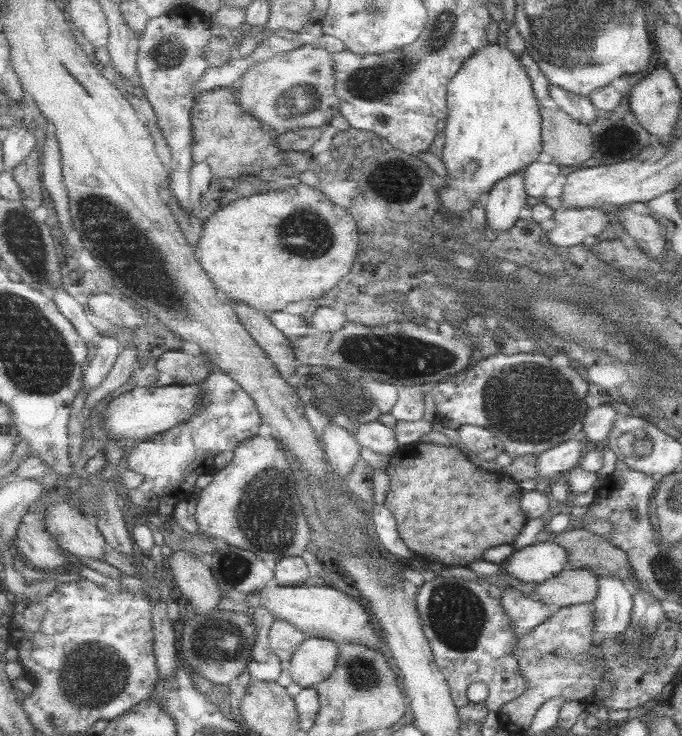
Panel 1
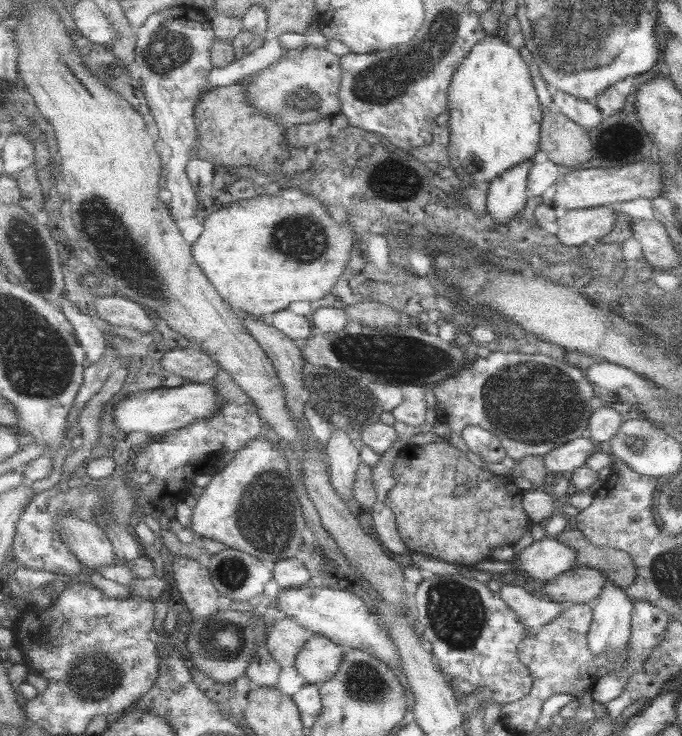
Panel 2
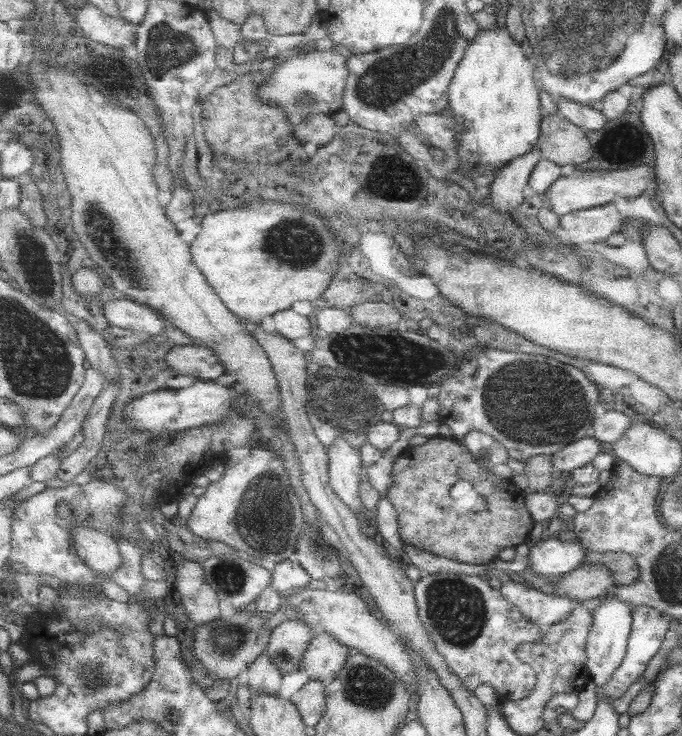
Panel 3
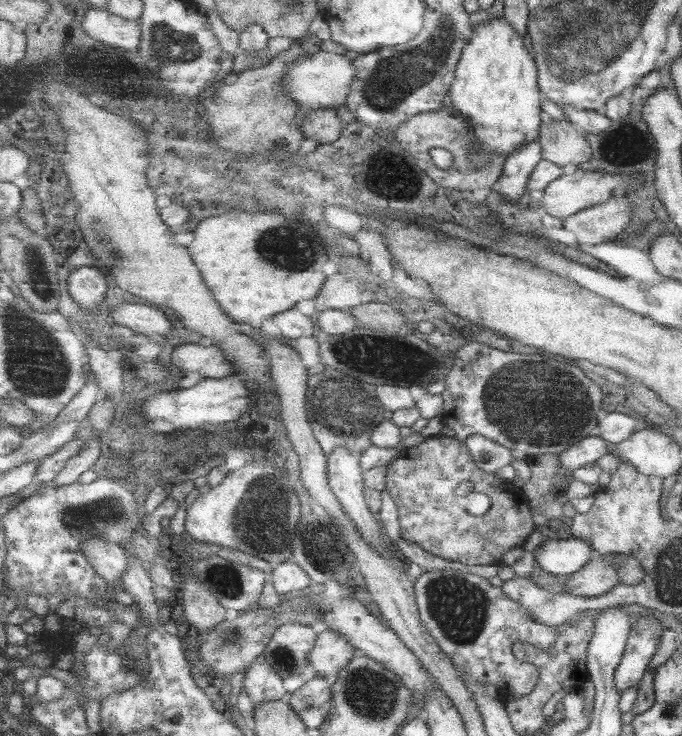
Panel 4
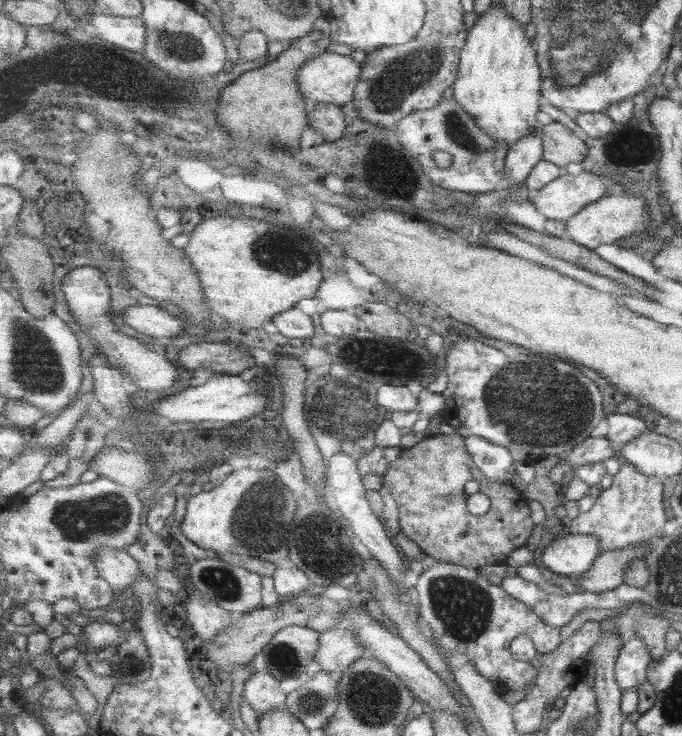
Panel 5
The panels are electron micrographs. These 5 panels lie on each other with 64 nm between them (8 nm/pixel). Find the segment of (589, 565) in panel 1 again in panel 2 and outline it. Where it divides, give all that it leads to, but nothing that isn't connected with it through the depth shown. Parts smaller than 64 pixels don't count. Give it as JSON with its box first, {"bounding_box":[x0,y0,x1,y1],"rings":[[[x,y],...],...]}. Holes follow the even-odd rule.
{"bounding_box":[557,530,637,588],"rings":[[[567,530],[557,540],[577,550],[579,568],[597,568],[609,578],[609,582],[623,588],[637,582],[637,566],[629,552],[617,548],[597,548],[589,538],[585,538],[585,534],[581,534],[581,530]]]}

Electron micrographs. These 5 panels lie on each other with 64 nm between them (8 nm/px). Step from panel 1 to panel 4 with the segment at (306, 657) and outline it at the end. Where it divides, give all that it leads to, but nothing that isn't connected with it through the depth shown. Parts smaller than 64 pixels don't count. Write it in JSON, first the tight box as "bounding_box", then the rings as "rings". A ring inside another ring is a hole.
{"bounding_box":[309,628,359,684],"rings":[[[327,628],[323,634],[319,634],[309,660],[311,660],[311,666],[317,670],[319,678],[323,676],[327,678],[327,682],[335,684],[343,668],[347,668],[357,654],[359,654],[357,648],[347,638]]]}

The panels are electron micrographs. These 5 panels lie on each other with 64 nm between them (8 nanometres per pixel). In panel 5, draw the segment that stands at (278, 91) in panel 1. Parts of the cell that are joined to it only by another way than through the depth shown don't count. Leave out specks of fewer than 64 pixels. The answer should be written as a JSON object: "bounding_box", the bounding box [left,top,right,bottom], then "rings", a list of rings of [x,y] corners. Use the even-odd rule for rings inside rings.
{"bounding_box":[299,52,363,108],"rings":[[[325,52],[319,58],[307,62],[299,70],[299,90],[305,100],[313,100],[313,102],[317,102],[317,106],[335,104],[341,108],[341,106],[353,102],[361,74],[363,74],[363,66],[355,58],[341,56],[335,52]]]}

